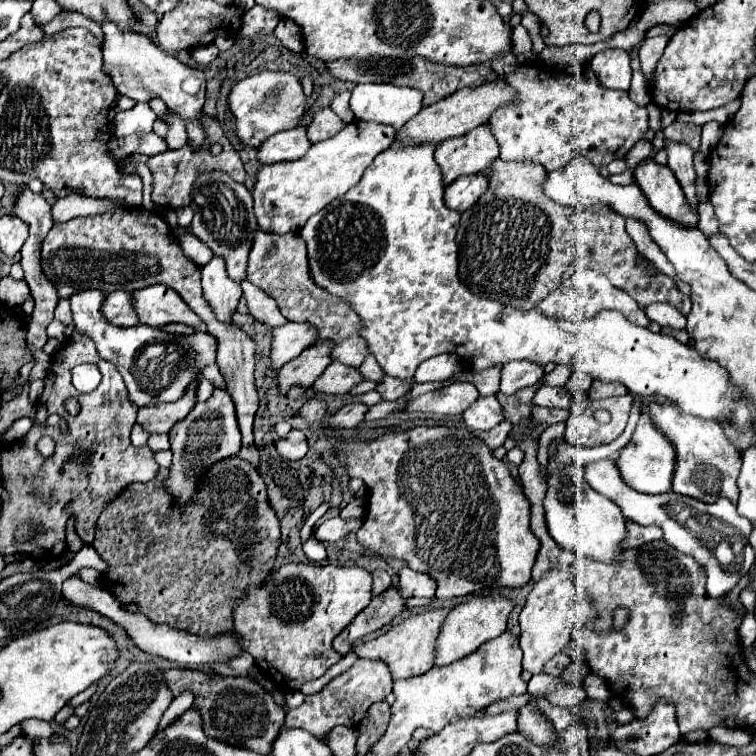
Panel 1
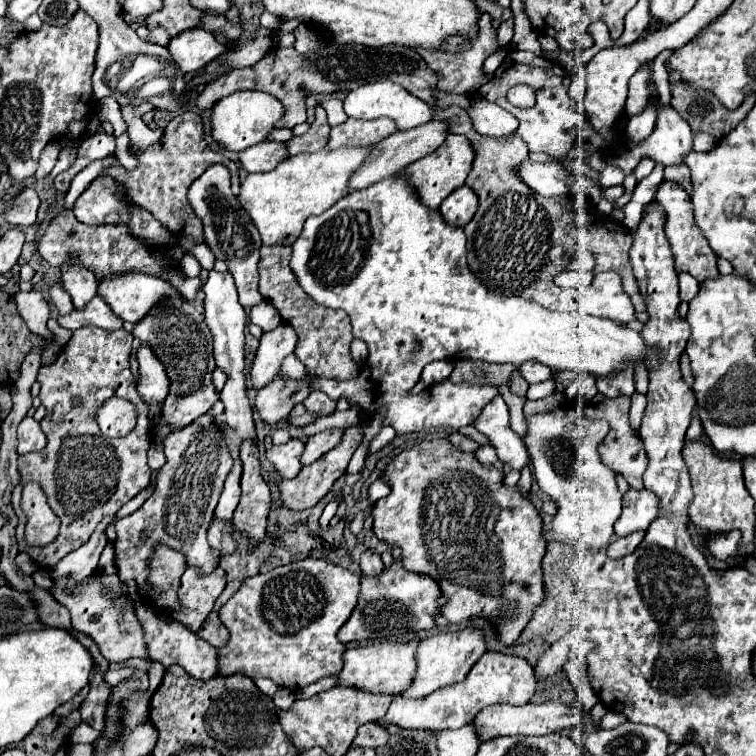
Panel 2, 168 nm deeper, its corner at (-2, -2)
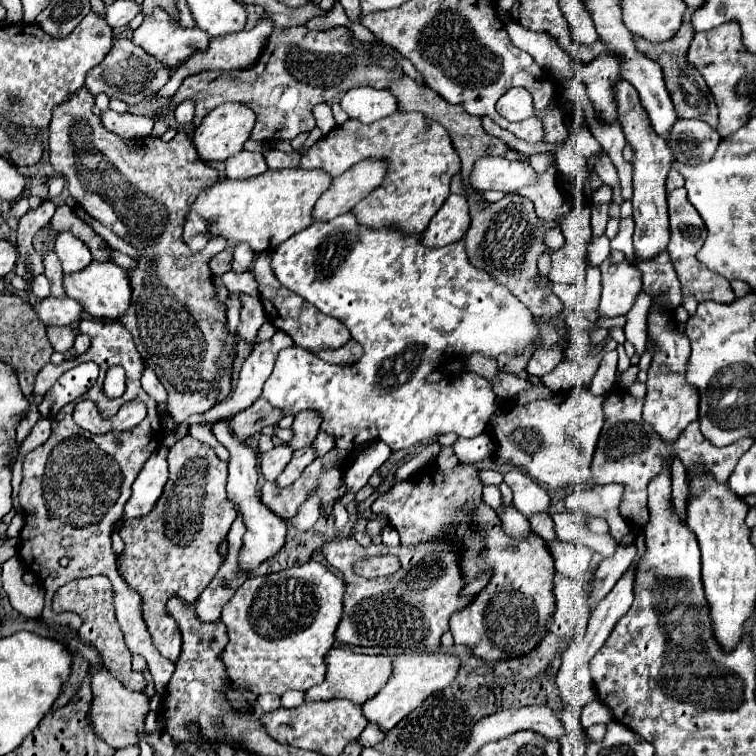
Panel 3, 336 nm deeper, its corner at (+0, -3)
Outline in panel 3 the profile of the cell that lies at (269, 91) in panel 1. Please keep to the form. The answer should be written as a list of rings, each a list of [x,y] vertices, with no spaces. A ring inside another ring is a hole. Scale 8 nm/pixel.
[[[224,103],[220,107],[212,109],[204,117],[202,125],[194,131],[194,137],[192,137],[198,159],[210,163],[210,161],[226,161],[228,157],[236,155],[242,149],[244,141],[250,137],[254,123],[256,123],[256,115],[252,113],[252,109],[248,109],[242,103]]]

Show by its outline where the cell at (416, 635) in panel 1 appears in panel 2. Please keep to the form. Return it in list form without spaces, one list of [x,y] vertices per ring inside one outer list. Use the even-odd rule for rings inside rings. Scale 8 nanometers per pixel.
[[[418,640],[408,642],[380,642],[370,646],[354,646],[344,652],[344,668],[338,676],[338,684],[344,686],[358,686],[368,692],[388,692],[400,694],[414,682],[416,670],[416,648]]]

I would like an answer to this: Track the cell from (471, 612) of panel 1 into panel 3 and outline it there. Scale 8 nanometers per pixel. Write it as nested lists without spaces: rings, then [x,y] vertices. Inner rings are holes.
[[[420,653],[420,655],[398,655],[392,659],[392,675],[388,683],[366,703],[362,703],[362,715],[368,723],[376,723],[384,733],[390,731],[402,717],[422,705],[426,697],[448,687],[460,671],[460,659],[444,653]]]

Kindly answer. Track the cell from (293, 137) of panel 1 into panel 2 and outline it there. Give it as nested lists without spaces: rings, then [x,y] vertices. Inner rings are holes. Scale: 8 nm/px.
[[[274,140],[254,144],[238,156],[240,164],[248,172],[270,172],[286,158],[290,158],[290,154],[286,150],[286,142],[274,142]]]

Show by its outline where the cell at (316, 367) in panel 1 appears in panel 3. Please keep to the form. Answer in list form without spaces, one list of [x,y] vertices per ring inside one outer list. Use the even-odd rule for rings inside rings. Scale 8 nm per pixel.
[[[258,399],[252,403],[252,407],[240,411],[238,415],[234,415],[228,425],[232,429],[232,433],[240,439],[246,441],[248,437],[252,437],[254,433],[258,433],[262,427],[268,425],[276,425],[282,419],[282,413],[276,411],[266,399]]]

